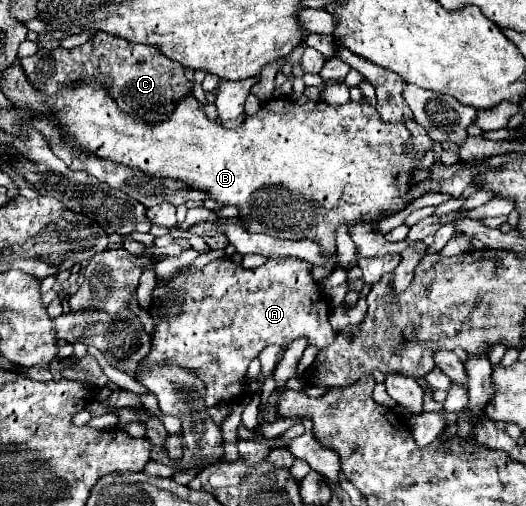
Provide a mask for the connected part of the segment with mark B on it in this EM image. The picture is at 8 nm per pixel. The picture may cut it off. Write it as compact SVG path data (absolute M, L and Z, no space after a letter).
M96 78L60 86L56 94L44 90L38 90L38 94L42 98L40 112L62 130L60 138L68 148L130 166L152 178L184 182L218 204L236 206L240 212L238 218L250 234L262 232L286 240L312 240L326 258L336 254L336 228L340 224L348 228L356 224L378 224L382 218L390 218L408 208L410 200L404 196L412 188L424 186L424 182L416 182L420 158L410 158L406 150L410 132L404 124L384 122L368 98L360 102L348 100L342 106L332 106L322 100L298 104L288 98L274 98L264 102L254 116L246 116L238 128L228 130L206 118L200 102L192 94L176 102L170 118L154 124L122 112L110 96L108 86Z

